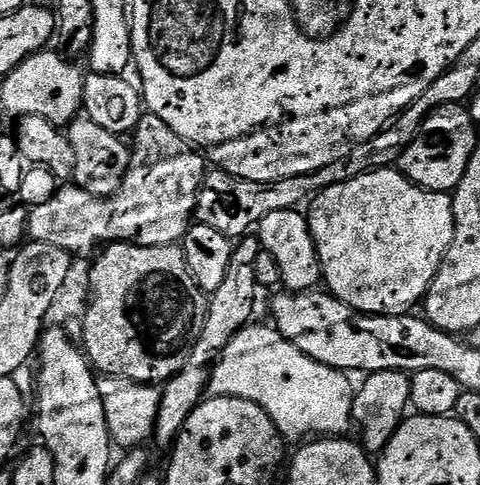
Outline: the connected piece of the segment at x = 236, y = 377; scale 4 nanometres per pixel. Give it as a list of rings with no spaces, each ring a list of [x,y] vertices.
[[[251,323],[241,329],[230,340],[222,356],[214,363],[210,370],[209,392],[215,397],[235,397],[256,403],[272,419],[287,442],[305,442],[307,439],[321,439],[324,437],[346,437],[352,429],[354,420],[355,386],[341,369],[333,369],[324,363],[316,363],[304,351],[300,351],[291,341],[286,341],[278,334],[277,329],[269,324],[258,325]]]

